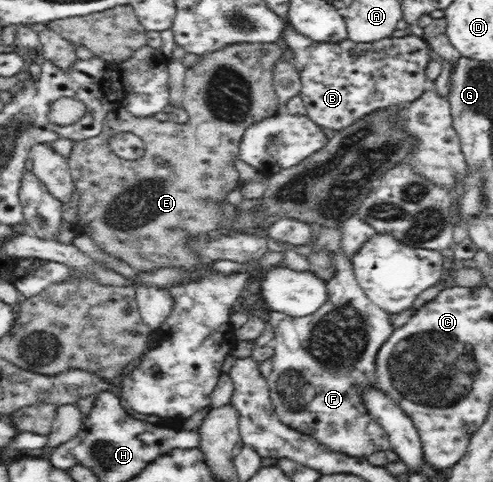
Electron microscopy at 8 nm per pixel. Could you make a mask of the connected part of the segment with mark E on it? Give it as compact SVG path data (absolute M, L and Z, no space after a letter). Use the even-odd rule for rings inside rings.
M237 43L229 45L221 50L208 53L207 55L201 55L199 61L192 67L187 68L184 79L184 96L182 108L187 111L189 120L185 120L185 124L176 124L173 120L156 120L151 117L135 117L132 116L129 111L117 106L116 109L111 110L107 114L105 120L102 123L102 131L98 136L79 140L76 142L75 148L71 150L69 154L68 165L70 166L70 173L74 180L75 188L81 190L81 186L89 186L85 192L80 192L80 202L83 202L83 206L80 206L80 210L85 208L85 216L89 222L79 222L73 227L75 234L88 234L93 238L100 246L103 252L108 252L111 256L116 256L121 262L126 262L131 268L139 271L155 270L155 268L163 268L163 266L177 266L184 268L184 270L191 270L202 265L201 258L191 251L191 247L185 245L185 240L189 238L195 238L195 236L205 236L205 234L212 234L219 228L219 224L224 220L224 212L222 208L218 207L217 200L226 200L227 194L234 188L241 187L241 180L237 169L231 166L230 162L233 162L238 157L238 145L241 144L242 136L247 128L261 122L261 120L267 120L271 116L275 116L280 108L279 100L273 87L273 70L272 66L281 60L285 60L288 55L285 52L285 48L279 43ZM119 132L132 132L136 136L141 138L144 143L144 156L137 160L124 160L116 156L109 147L109 138L119 134Z

